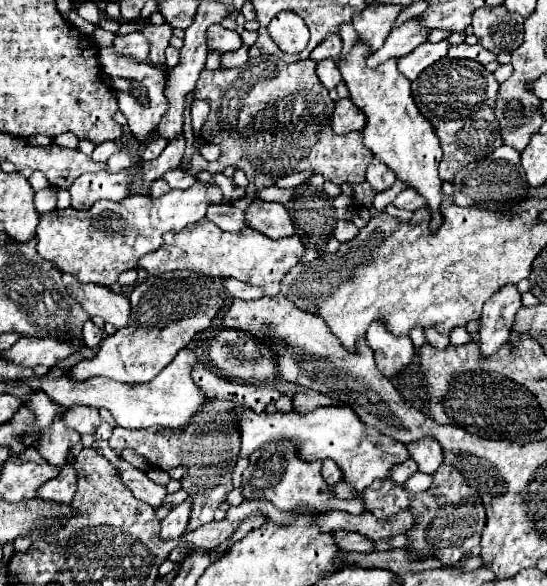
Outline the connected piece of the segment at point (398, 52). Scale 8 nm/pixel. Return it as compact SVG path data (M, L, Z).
M408 20L406 24L402 24L400 28L394 28L388 34L388 38L386 38L386 42L384 42L384 46L380 50L368 54L366 64L370 68L376 68L378 64L382 64L382 62L386 62L390 58L406 56L416 46L426 42L426 34L428 34L428 28L422 28L414 20Z

